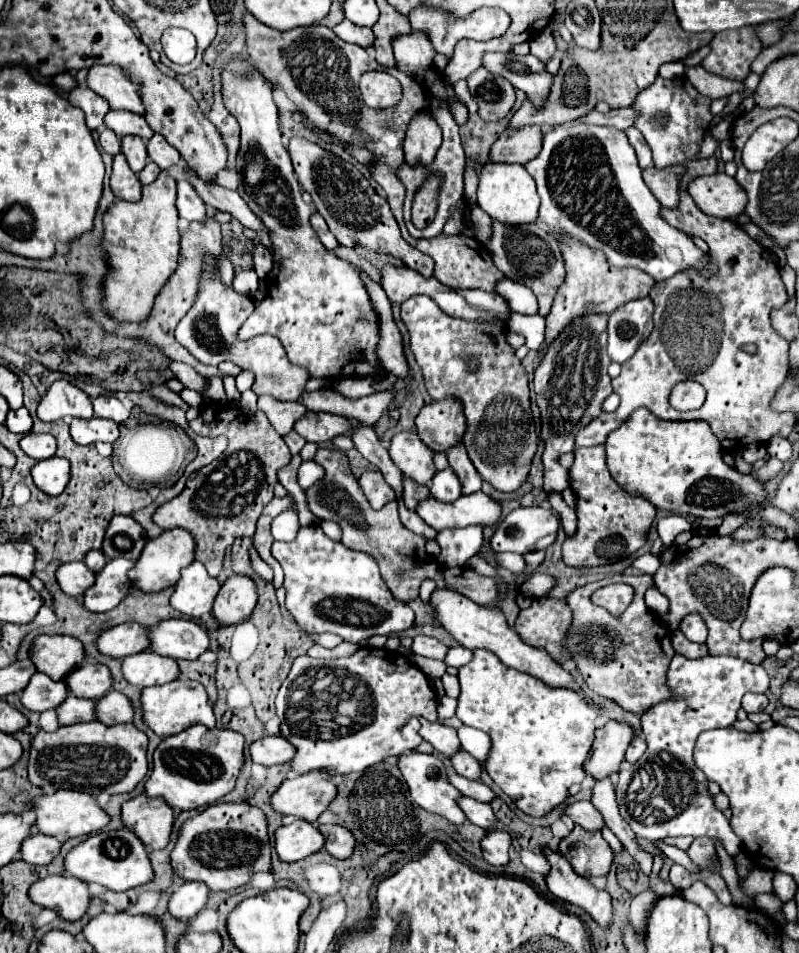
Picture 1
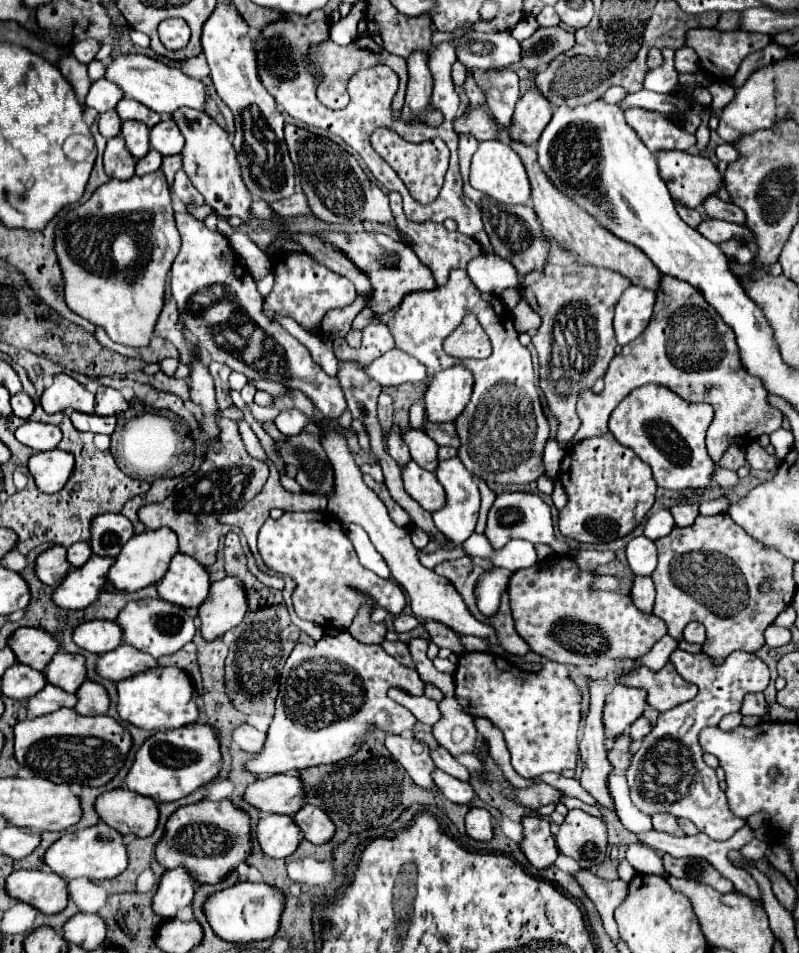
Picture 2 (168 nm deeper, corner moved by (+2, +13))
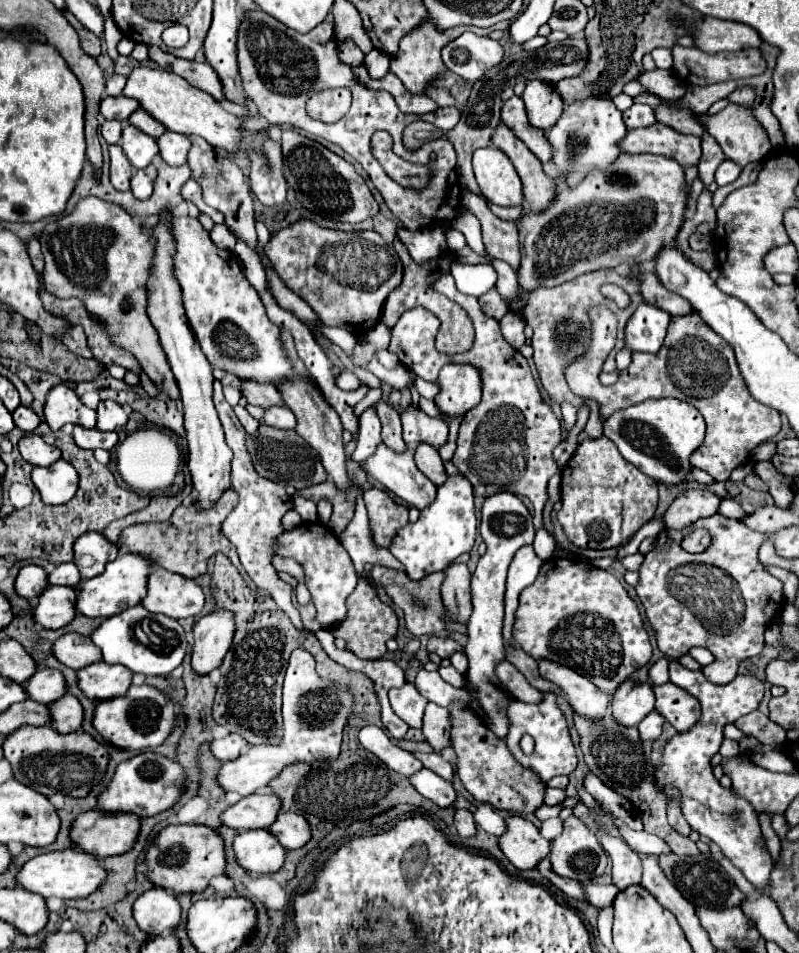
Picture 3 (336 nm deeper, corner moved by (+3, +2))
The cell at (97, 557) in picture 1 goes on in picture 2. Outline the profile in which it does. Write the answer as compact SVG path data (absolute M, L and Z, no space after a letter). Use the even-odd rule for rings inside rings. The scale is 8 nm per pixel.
M78 542L76 546L70 546L70 548L68 548L68 560L70 560L70 564L72 564L74 568L82 566L90 556L92 556L92 548L90 548L90 544L86 544L86 542Z

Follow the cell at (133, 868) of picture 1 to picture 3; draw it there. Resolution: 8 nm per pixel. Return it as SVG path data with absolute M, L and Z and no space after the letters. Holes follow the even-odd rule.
M63 849L63 851L51 851L37 855L29 859L17 873L17 887L23 887L25 891L37 893L45 899L59 897L59 899L81 899L97 891L107 873L101 867L101 861L89 853L77 851L77 849Z

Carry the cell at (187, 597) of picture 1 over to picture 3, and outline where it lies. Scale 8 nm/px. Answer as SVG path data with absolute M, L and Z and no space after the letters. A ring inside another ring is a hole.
M155 567L147 577L147 595L141 605L151 613L163 613L171 619L195 617L201 613L205 595L201 587L187 577Z

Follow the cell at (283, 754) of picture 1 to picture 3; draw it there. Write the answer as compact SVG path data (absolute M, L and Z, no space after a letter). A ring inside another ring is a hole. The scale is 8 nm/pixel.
M231 733L223 739L211 741L211 753L219 761L233 761L235 757L239 757L239 753L245 753L247 749L249 749L247 741L243 737L239 737L237 733Z

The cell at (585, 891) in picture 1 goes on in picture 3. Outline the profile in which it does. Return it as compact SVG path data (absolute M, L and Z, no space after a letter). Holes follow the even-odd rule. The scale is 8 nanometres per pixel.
M511 815L505 819L505 833L499 837L499 847L517 869L535 869L549 855L549 841L539 835L539 829L523 817Z

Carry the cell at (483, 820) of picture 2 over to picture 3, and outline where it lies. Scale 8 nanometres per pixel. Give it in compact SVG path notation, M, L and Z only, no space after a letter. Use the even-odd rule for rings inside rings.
M457 809L455 817L453 817L453 825L457 829L457 833L461 837L473 837L475 835L475 821L473 821L473 813L467 809Z

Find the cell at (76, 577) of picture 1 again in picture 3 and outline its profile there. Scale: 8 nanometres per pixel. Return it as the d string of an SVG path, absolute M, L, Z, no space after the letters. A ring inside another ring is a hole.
M37 565L21 567L15 579L15 593L19 593L19 597L31 601L33 597L39 597L45 591L45 587L47 587L47 573L43 567Z

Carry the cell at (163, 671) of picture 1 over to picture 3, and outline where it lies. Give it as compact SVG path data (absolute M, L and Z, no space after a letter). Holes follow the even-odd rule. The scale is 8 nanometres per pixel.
M99 661L77 671L77 685L91 701L103 701L121 697L129 687L129 677L131 671L127 671L127 667Z

